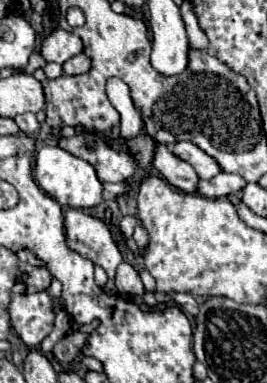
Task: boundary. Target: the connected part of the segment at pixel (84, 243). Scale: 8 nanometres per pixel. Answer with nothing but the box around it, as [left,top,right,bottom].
[66,209,122,293]

